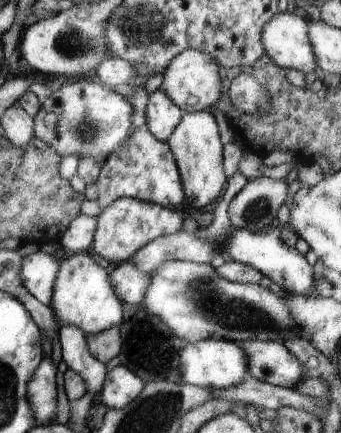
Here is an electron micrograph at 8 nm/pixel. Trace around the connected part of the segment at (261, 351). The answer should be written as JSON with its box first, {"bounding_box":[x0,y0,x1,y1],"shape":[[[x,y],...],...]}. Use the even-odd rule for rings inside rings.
{"bounding_box":[240,340,306,389],"shape":[[[248,340],[240,344],[240,347],[247,353],[247,373],[254,379],[293,389],[306,376],[300,362],[284,343]]]}

